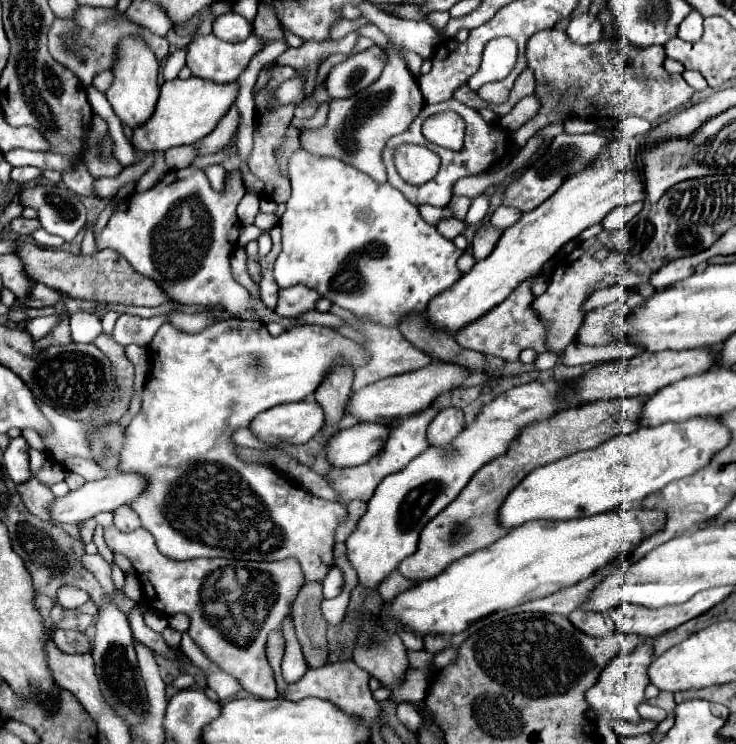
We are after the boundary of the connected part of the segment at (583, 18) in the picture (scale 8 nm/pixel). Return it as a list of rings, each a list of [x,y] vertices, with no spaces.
[[[585,12],[585,14],[579,14],[575,18],[571,18],[569,26],[567,26],[567,34],[573,42],[577,44],[591,44],[591,42],[597,42],[601,40],[601,22],[597,16]]]

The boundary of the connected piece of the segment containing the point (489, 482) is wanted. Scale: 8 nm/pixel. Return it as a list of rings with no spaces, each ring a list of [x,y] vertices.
[[[621,398],[621,400],[607,400],[607,402],[595,402],[585,404],[579,408],[567,408],[559,414],[539,420],[533,424],[527,424],[519,436],[509,444],[509,452],[487,462],[481,466],[475,476],[469,480],[469,484],[463,488],[463,492],[453,500],[443,512],[439,512],[421,532],[419,548],[415,554],[407,556],[399,564],[399,572],[407,580],[421,582],[423,578],[433,578],[441,574],[449,564],[455,560],[481,550],[501,536],[507,534],[495,518],[497,508],[505,500],[505,496],[533,470],[539,466],[545,466],[549,462],[555,462],[559,458],[565,458],[569,454],[575,454],[579,450],[589,450],[599,446],[601,442],[617,436],[617,434],[629,434],[633,432],[633,416],[637,416],[637,404],[641,404],[643,398]]]

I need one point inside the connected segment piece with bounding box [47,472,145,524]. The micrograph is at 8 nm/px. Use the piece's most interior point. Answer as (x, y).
(105, 495)

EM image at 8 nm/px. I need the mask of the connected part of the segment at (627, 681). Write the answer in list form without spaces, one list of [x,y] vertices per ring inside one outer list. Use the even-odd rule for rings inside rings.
[[[645,646],[637,648],[633,654],[619,654],[617,658],[613,658],[611,664],[601,672],[597,684],[593,688],[589,688],[589,692],[585,694],[589,706],[607,720],[617,718],[617,720],[627,720],[627,722],[639,724],[641,716],[639,716],[637,708],[639,708],[639,704],[645,702],[643,692],[649,684],[647,676],[645,676],[645,668],[649,666],[649,660],[651,660],[651,652]]]

